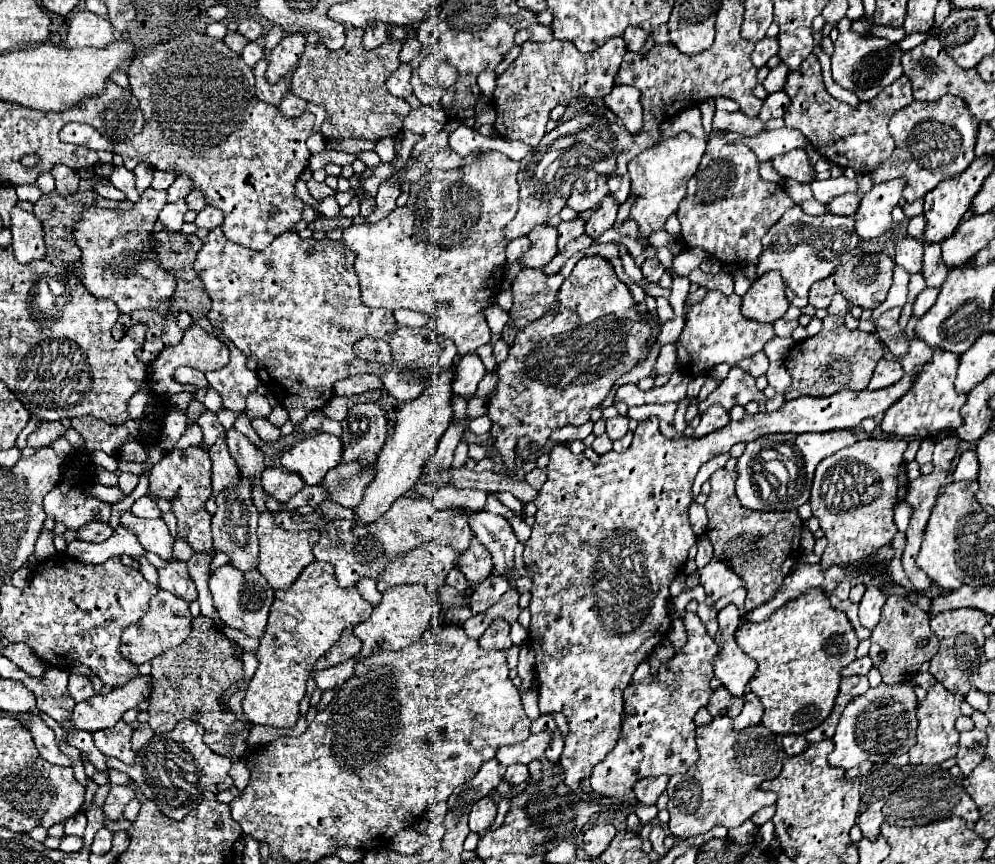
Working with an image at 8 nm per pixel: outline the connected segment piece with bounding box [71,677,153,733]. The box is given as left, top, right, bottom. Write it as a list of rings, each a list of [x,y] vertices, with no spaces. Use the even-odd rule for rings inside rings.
[[[135,677],[127,685],[113,689],[107,695],[95,695],[89,701],[75,703],[71,725],[81,731],[99,731],[113,727],[127,709],[137,707],[151,693],[153,677]]]

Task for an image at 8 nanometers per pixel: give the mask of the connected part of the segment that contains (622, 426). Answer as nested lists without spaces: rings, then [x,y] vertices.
[[[617,415],[617,417],[613,417],[613,419],[607,419],[607,435],[609,435],[613,441],[621,439],[621,437],[627,433],[627,423],[629,423],[629,419],[623,417],[623,415]]]

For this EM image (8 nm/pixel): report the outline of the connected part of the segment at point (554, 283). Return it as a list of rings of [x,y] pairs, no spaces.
[[[521,269],[513,281],[513,307],[509,311],[507,327],[513,329],[511,337],[503,337],[509,345],[515,341],[515,333],[547,311],[555,309],[557,291],[561,287],[561,275],[545,275],[541,269]]]

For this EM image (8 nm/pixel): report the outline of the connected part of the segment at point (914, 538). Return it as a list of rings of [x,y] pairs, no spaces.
[[[935,471],[931,475],[919,475],[915,481],[909,483],[909,491],[907,491],[907,499],[905,499],[905,503],[909,507],[913,507],[913,515],[911,515],[909,527],[905,531],[907,543],[905,543],[901,561],[903,561],[903,569],[905,569],[907,577],[921,593],[927,593],[931,589],[933,579],[917,567],[915,557],[917,557],[921,541],[923,541],[923,531],[925,531],[929,513],[937,501],[939,491],[943,489],[945,481],[947,481],[947,473],[941,473],[941,471]]]

